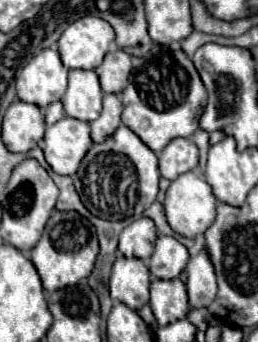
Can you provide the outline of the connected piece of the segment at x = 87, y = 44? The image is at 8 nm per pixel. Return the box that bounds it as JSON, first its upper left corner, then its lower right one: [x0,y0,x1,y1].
[58,16,114,70]

